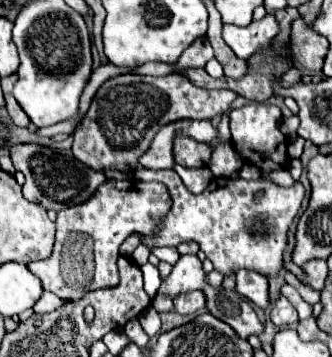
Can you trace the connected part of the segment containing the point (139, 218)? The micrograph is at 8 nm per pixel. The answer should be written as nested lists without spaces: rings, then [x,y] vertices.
[[[106,179],[106,183],[98,187],[98,191],[94,193],[94,199],[88,199],[86,203],[58,211],[56,243],[54,243],[52,255],[44,261],[28,263],[26,267],[42,281],[42,287],[46,291],[52,291],[60,299],[82,299],[82,295],[88,291],[102,289],[102,287],[116,287],[120,283],[118,267],[116,267],[116,259],[120,255],[118,247],[132,233],[148,235],[150,231],[154,231],[156,229],[154,223],[158,223],[168,213],[168,209],[170,209],[170,195],[166,185],[162,183],[156,183],[156,181],[146,183],[138,179]]]

